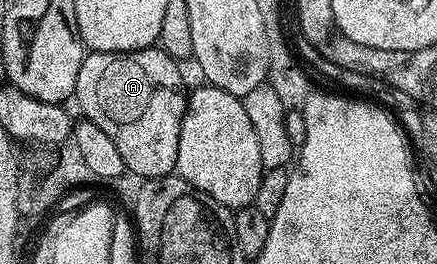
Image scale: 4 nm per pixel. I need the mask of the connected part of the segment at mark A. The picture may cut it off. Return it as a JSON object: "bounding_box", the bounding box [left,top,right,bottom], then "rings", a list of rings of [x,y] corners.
{"bounding_box":[74,47,186,179],"rings":[[[149,47],[146,49],[136,49],[133,53],[94,53],[89,52],[84,58],[82,67],[78,67],[78,83],[74,94],[74,101],[80,104],[80,109],[87,120],[94,122],[98,127],[102,127],[102,131],[106,131],[106,135],[110,137],[114,143],[114,147],[118,151],[118,155],[122,159],[125,170],[129,174],[140,177],[139,179],[151,179],[153,177],[167,177],[175,170],[176,160],[178,159],[178,135],[182,127],[182,119],[184,118],[184,110],[186,108],[186,88],[184,89],[184,81],[180,78],[181,66],[170,55],[166,55],[164,50],[159,47]]]}

